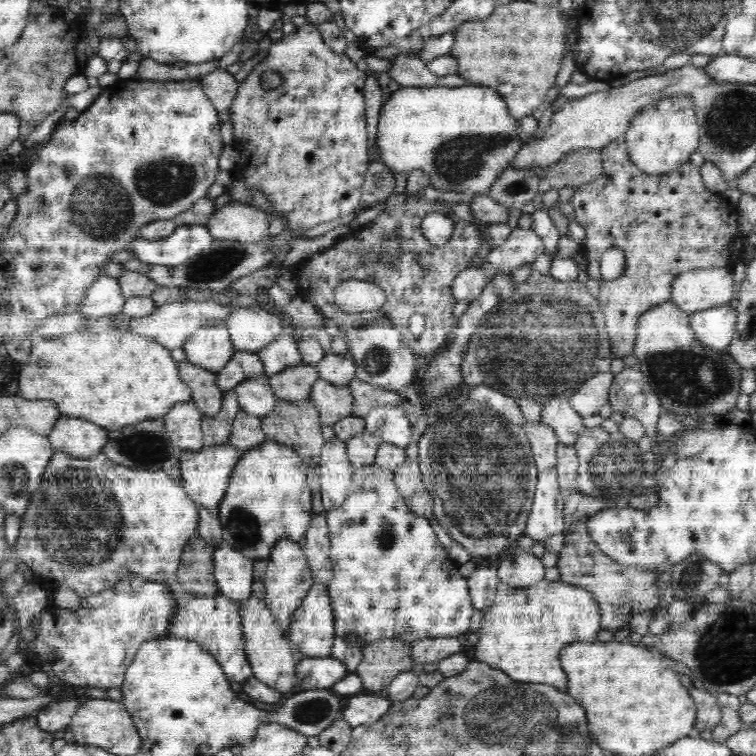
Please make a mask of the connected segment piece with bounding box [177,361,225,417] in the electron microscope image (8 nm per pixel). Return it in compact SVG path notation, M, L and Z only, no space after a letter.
M188 361L177 362L181 380L192 390L192 398L204 416L220 412L223 392L218 386L215 373Z

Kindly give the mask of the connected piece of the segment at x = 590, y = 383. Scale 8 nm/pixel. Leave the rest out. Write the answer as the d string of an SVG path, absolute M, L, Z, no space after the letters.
M610 371L600 372L582 384L582 387L569 398L574 410L583 417L599 413L602 406L609 401L610 386L614 378Z

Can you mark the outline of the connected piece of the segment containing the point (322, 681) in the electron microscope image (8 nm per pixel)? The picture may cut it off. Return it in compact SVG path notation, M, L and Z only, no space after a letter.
M331 655L302 657L295 666L295 690L330 689L348 674L345 664Z

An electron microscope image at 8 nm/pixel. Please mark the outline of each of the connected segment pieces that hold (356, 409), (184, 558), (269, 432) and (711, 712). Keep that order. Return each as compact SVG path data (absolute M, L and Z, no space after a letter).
M357 377L348 384L348 388L353 395L353 414L356 416L365 417L373 408L379 406L400 404L400 392L367 384Z
M199 536L190 538L181 554L177 577L180 584L196 598L214 598L220 589L214 576L215 547Z
M277 399L275 407L268 415L261 417L261 429L266 440L285 446L324 447L320 415L310 400L294 402Z
M694 686L689 688L690 696L695 700L697 706L697 719L694 723L692 737L698 737L704 730L713 730L721 721L721 708L717 703L717 697Z

